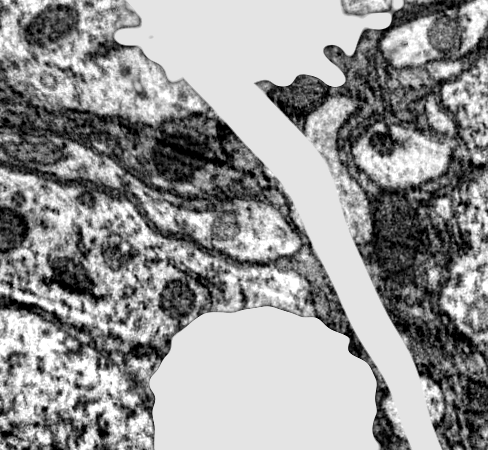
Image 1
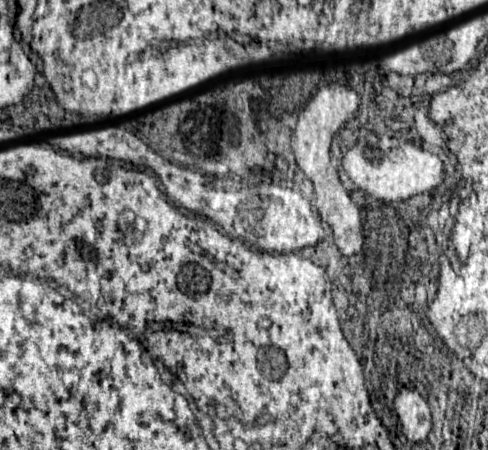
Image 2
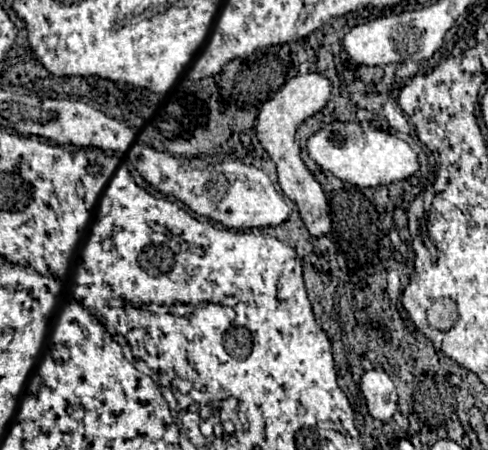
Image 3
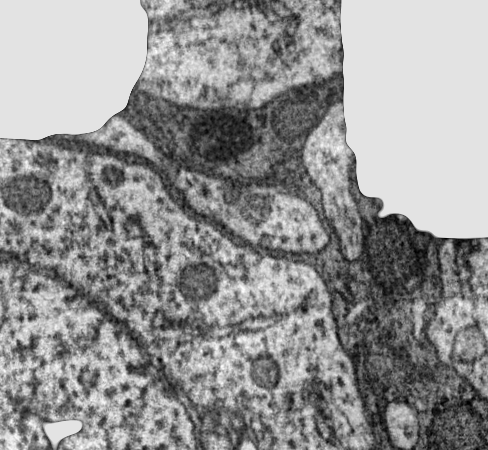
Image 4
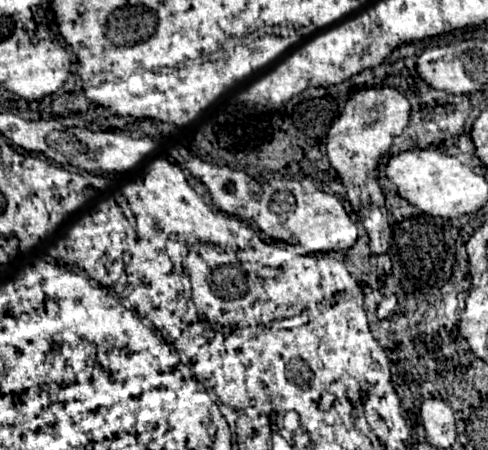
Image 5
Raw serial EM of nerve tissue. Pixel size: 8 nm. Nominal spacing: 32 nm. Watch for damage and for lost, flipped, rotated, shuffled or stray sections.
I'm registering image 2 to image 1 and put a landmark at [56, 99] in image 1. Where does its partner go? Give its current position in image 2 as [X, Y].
[94, 99]

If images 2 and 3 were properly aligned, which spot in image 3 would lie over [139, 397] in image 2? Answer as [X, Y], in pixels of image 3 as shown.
[100, 373]

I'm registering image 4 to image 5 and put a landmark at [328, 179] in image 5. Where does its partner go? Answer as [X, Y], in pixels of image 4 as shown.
[304, 186]

